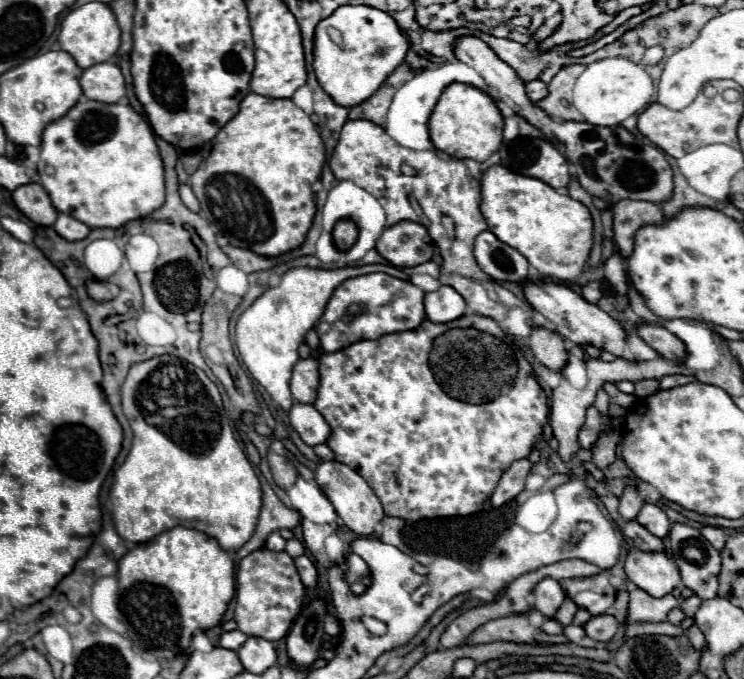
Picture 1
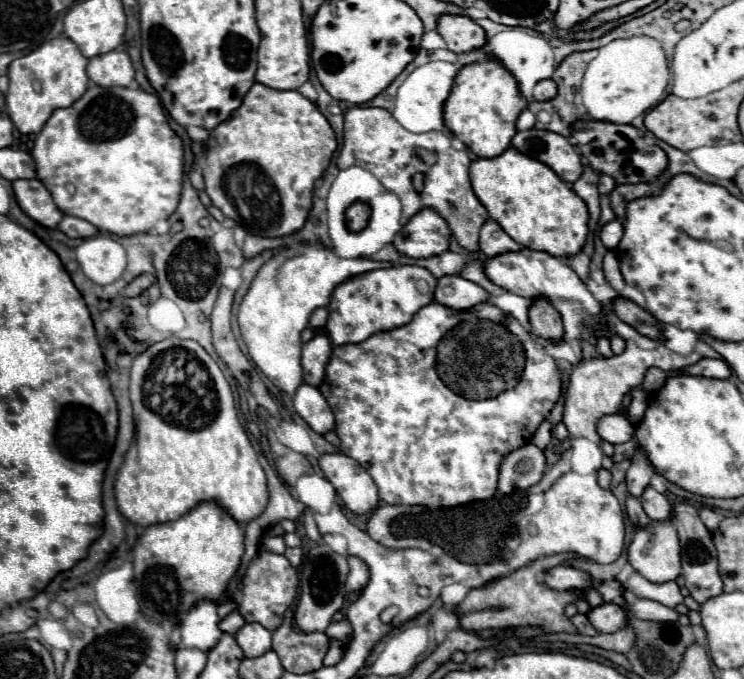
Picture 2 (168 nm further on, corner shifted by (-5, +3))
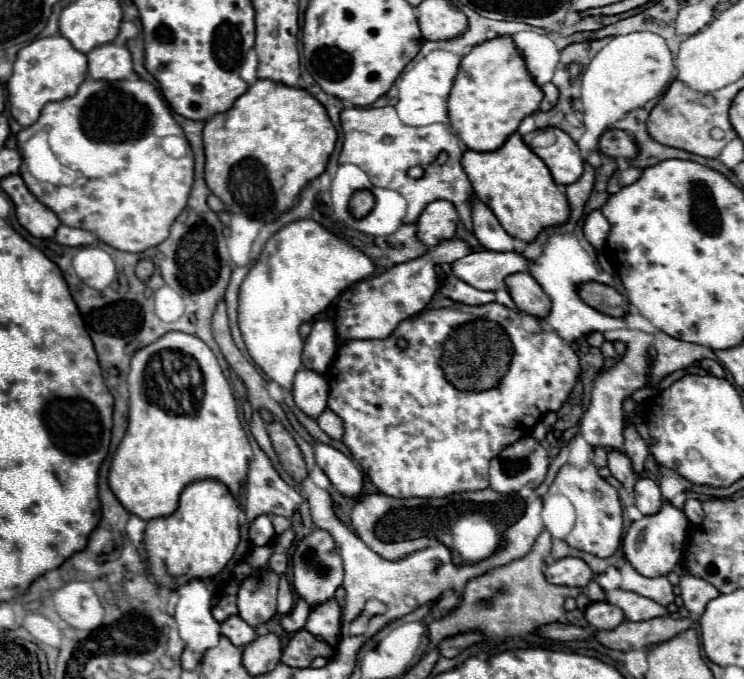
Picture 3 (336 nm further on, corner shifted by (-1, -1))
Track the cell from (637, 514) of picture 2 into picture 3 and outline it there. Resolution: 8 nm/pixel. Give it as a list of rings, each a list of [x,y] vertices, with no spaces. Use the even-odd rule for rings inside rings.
[[[609,451],[609,465],[607,467],[609,467],[611,475],[625,487],[625,491],[629,495],[633,495],[633,487],[635,487],[637,475],[631,469],[629,457],[625,453],[621,453],[621,451]]]

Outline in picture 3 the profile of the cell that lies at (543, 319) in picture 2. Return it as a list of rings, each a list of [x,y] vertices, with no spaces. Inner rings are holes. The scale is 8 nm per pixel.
[[[517,273],[511,275],[507,281],[509,295],[513,297],[519,311],[529,313],[533,317],[547,317],[551,311],[551,301],[541,289],[541,285],[529,275],[529,273]]]

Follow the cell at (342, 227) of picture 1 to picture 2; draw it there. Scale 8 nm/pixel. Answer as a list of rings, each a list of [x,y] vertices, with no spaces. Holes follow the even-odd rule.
[[[361,201],[353,203],[347,209],[347,225],[349,225],[349,229],[351,231],[361,231],[367,225],[367,221],[369,221],[369,213],[371,211],[369,211],[367,203],[361,203]]]

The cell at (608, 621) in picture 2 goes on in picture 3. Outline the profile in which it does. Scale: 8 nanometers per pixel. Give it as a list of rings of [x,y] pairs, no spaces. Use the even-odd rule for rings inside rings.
[[[601,601],[601,603],[591,603],[585,609],[585,619],[589,621],[591,627],[595,627],[599,631],[601,629],[611,631],[611,629],[615,629],[617,625],[621,625],[625,621],[625,615],[621,615],[619,607],[613,607],[611,603]]]

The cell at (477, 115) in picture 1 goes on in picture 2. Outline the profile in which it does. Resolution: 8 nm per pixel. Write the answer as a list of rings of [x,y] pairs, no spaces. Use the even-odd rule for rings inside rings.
[[[487,57],[463,65],[453,83],[453,91],[445,101],[445,125],[459,137],[477,157],[497,157],[509,145],[517,133],[515,121],[519,113],[529,105],[529,101],[517,91],[517,81],[497,59]]]

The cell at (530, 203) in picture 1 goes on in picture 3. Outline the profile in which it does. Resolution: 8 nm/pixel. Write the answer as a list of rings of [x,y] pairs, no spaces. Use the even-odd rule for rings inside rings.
[[[513,133],[497,151],[465,151],[461,163],[473,185],[475,197],[495,213],[501,227],[511,237],[531,243],[537,239],[541,229],[567,223],[571,211],[565,193],[553,181],[547,165],[523,143],[519,133]]]

